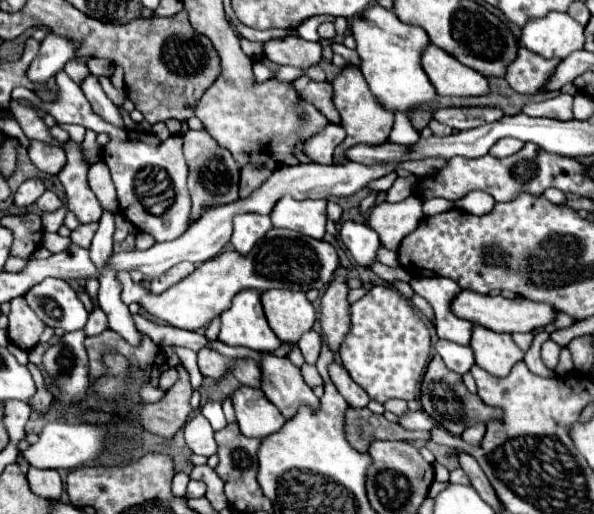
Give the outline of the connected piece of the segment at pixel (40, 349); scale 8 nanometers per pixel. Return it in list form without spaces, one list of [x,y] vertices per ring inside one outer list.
[[[50,340],[50,342],[40,342],[38,346],[32,348],[32,350],[30,350],[30,362],[42,369],[42,354],[46,352],[46,348],[48,348],[52,342],[54,342],[54,340]]]

